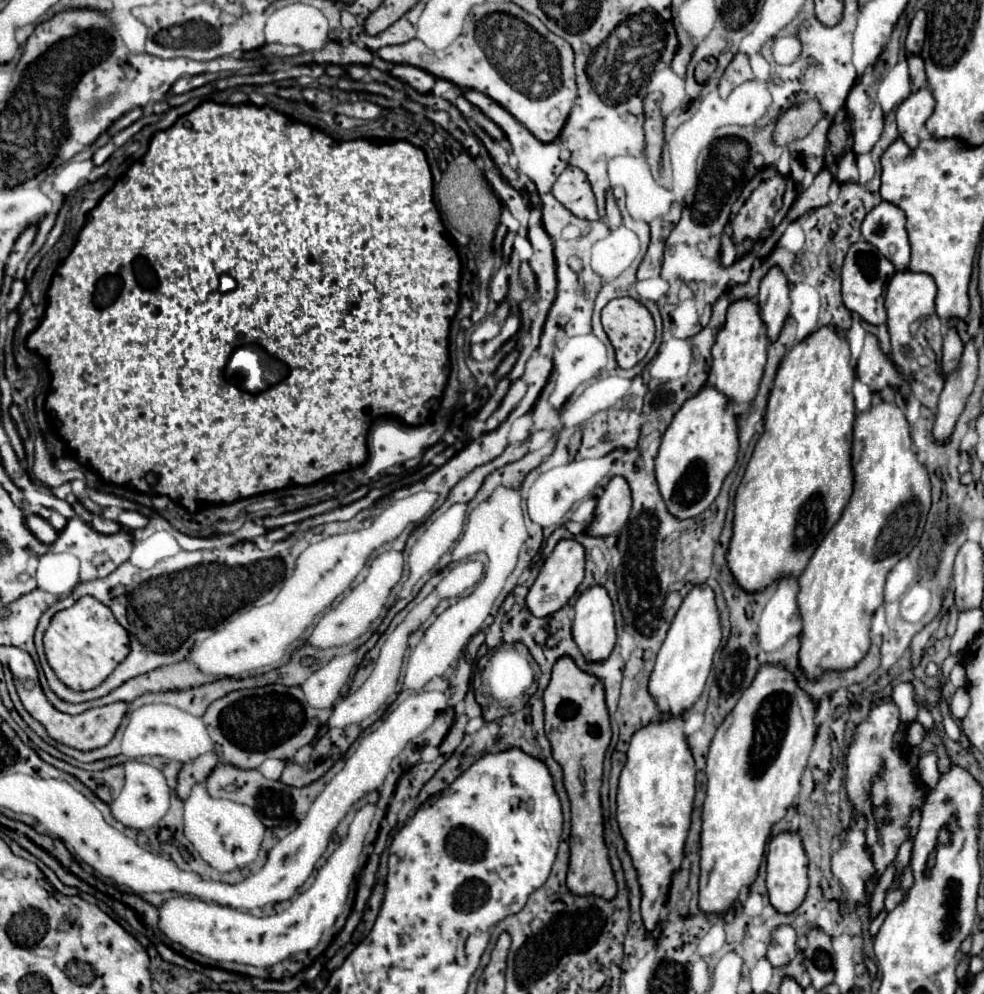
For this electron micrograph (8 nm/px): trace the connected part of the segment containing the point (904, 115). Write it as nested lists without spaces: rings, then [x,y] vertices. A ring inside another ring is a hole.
[[[920,88],[916,94],[910,94],[896,108],[898,134],[910,148],[918,146],[924,124],[932,112],[934,112],[934,96],[928,88]]]

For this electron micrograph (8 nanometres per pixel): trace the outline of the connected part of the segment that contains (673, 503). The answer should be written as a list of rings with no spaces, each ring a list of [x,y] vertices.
[[[704,386],[676,412],[668,426],[656,458],[656,482],[674,518],[694,518],[704,512],[720,492],[728,472],[736,464],[738,426],[728,398]]]

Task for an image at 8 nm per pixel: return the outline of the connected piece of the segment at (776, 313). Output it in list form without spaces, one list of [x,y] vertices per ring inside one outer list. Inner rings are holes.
[[[772,268],[764,276],[756,304],[760,310],[760,318],[766,326],[768,340],[776,342],[788,318],[788,306],[790,306],[790,286],[780,268]]]

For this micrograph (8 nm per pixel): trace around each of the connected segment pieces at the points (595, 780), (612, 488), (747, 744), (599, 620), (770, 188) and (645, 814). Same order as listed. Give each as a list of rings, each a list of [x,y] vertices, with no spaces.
[[[560,658],[552,668],[552,678],[544,690],[546,736],[552,744],[552,756],[562,766],[564,788],[572,806],[572,834],[570,834],[570,866],[566,886],[578,896],[600,896],[612,900],[616,896],[616,882],[608,860],[608,850],[602,838],[602,762],[612,738],[608,710],[604,702],[604,688],[598,678],[582,672],[572,658]]]
[[[620,476],[612,478],[596,504],[596,514],[588,528],[588,534],[596,538],[618,534],[630,516],[630,508],[632,496],[628,494],[628,482],[624,482]]]
[[[766,664],[758,670],[752,686],[744,690],[736,708],[716,730],[706,766],[706,800],[700,834],[700,900],[702,912],[724,916],[740,896],[744,886],[752,886],[764,856],[764,848],[774,824],[778,824],[800,792],[800,778],[816,736],[816,706],[802,692],[788,670]]]
[[[594,586],[584,592],[574,604],[576,616],[572,622],[572,638],[588,662],[604,662],[616,644],[616,626],[614,626],[614,608],[608,592],[602,586]]]
[[[776,174],[752,192],[750,200],[746,200],[738,216],[732,220],[732,242],[736,246],[740,246],[744,240],[756,242],[760,232],[772,226],[772,218],[782,208],[784,188],[786,178]]]
[[[672,716],[640,728],[632,736],[628,760],[620,774],[616,820],[638,874],[642,890],[640,912],[648,932],[652,932],[660,920],[660,910],[668,896],[672,876],[684,858],[684,842],[690,828],[696,770],[682,728],[682,718]]]

